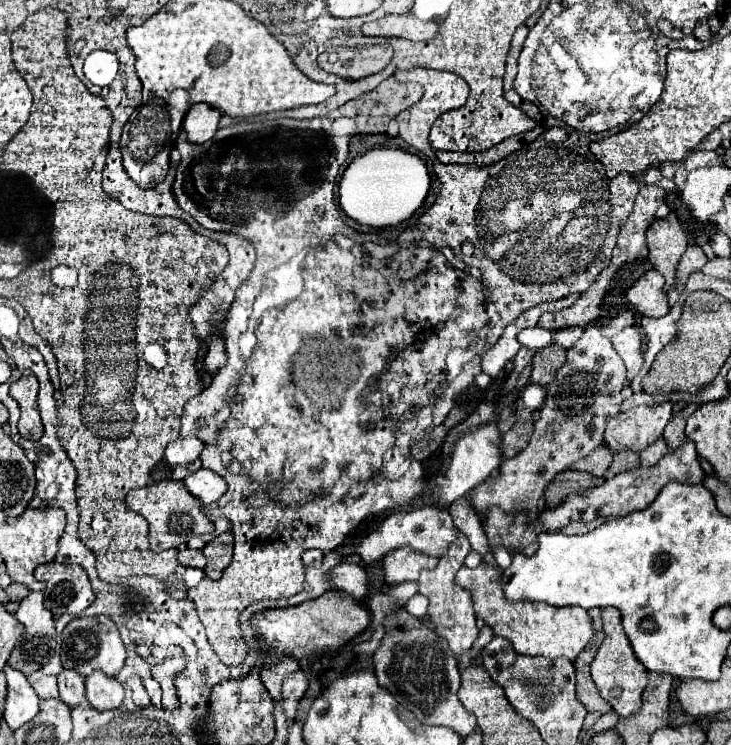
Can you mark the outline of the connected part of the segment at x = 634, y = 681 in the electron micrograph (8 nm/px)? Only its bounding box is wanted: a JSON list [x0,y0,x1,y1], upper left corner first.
[592,608,648,718]

